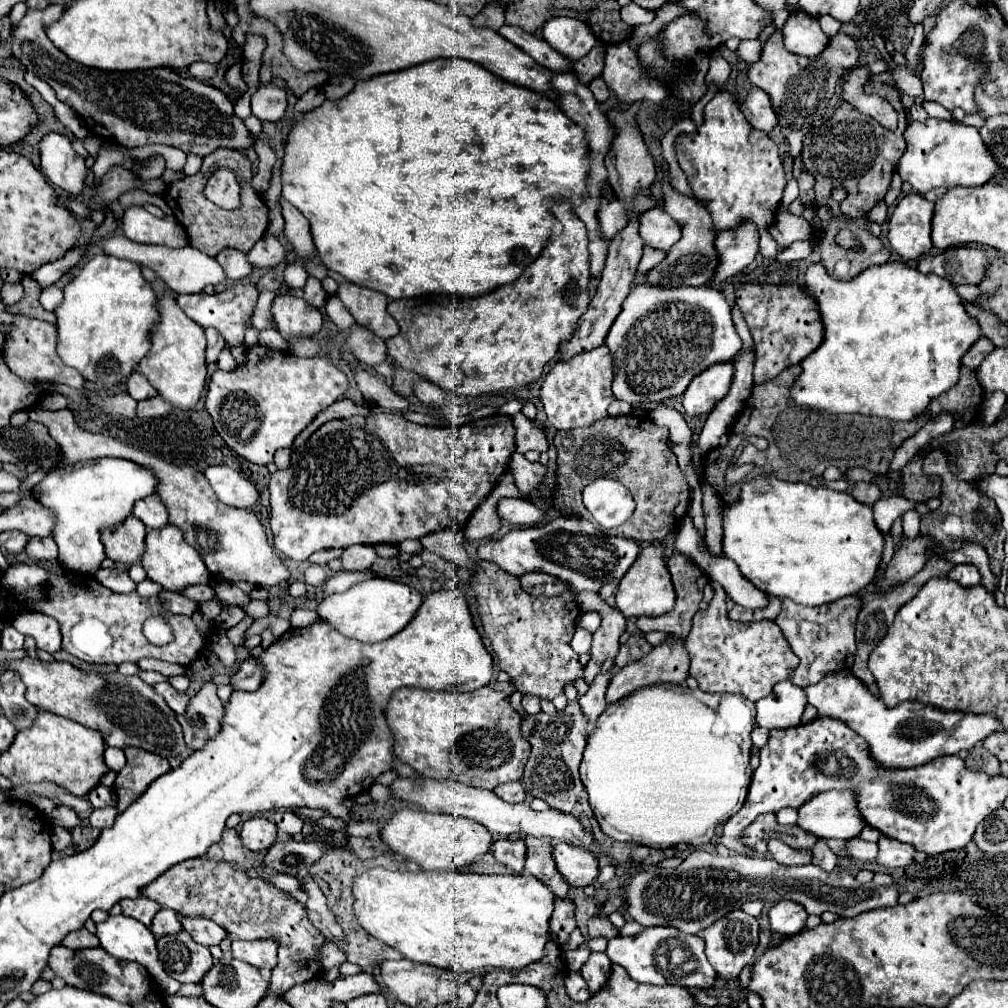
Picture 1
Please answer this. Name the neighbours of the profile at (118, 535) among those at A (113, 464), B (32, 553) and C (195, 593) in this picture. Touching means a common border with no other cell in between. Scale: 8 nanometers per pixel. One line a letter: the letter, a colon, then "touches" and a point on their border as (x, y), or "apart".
A: touches (108, 528)
B: apart
C: apart

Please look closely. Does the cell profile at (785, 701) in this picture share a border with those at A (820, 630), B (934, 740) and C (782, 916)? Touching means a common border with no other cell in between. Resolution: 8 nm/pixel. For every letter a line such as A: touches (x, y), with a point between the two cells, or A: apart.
A: touches (794, 684)
B: touches (805, 695)
C: apart

